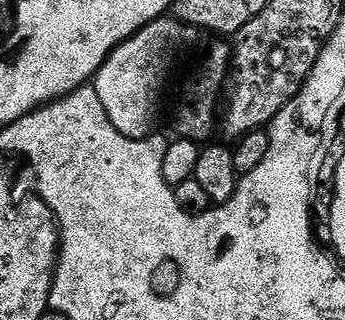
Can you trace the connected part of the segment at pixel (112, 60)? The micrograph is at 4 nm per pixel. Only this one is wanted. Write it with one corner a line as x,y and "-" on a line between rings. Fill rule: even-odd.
161,17
150,25
146,25
138,33
130,36
122,45
118,45
110,53
110,57
100,66
96,74
94,86
98,93
98,101
102,101
102,109
106,109
106,117
118,133
131,139
146,139
153,134
156,118
160,115
160,98
164,95
164,82
168,79
168,70
172,67
172,58
183,43
188,43
194,35
193,28
185,27
175,17

